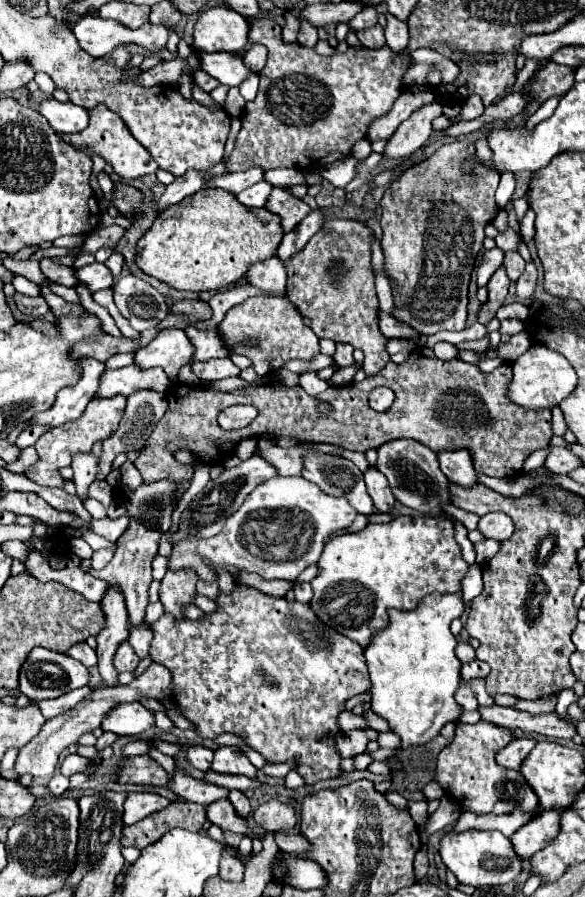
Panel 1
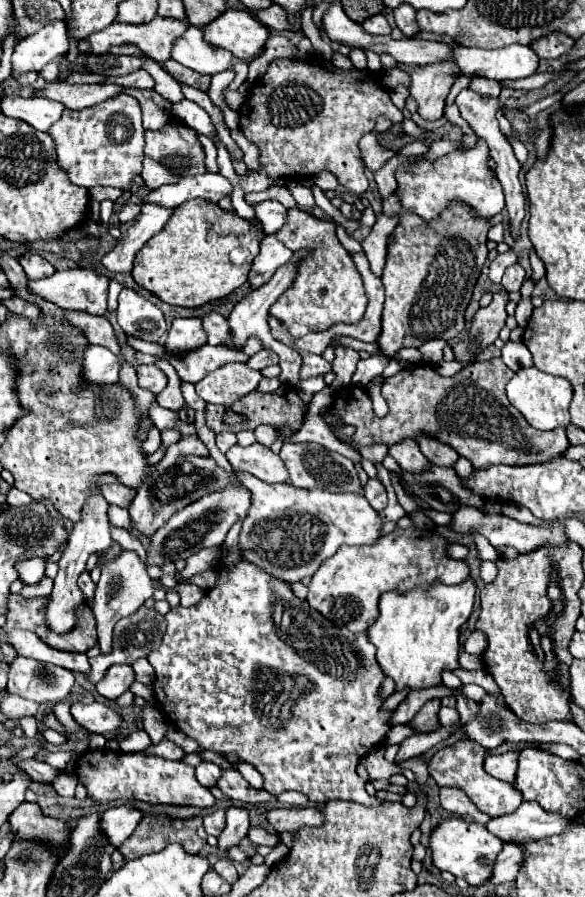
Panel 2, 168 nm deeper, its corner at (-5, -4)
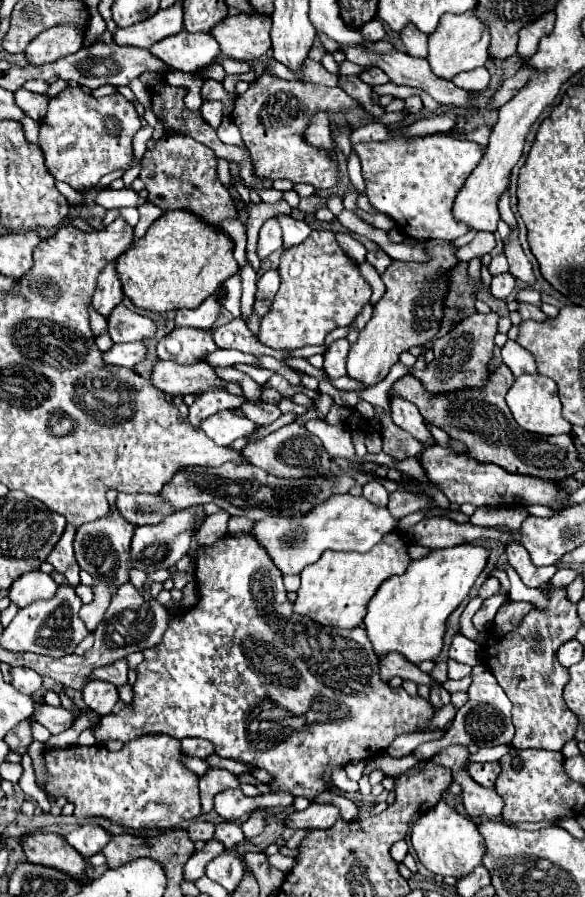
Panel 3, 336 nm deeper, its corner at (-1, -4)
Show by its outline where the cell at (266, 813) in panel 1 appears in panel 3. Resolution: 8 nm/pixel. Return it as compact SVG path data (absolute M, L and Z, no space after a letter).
M312 803L304 811L296 811L286 819L290 829L328 829L340 819L340 809L330 803Z

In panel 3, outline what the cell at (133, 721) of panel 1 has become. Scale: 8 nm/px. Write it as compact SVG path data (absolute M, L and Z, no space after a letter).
M42 705L40 709L34 711L32 715L34 721L42 723L52 735L58 735L60 731L66 731L74 723L74 713L64 709L64 707L50 707Z

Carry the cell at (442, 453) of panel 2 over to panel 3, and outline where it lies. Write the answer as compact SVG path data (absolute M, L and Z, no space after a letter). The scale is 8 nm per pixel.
M392 395L390 397L390 411L392 411L392 421L394 425L402 427L404 431L412 433L414 437L418 437L424 445L432 445L432 435L424 425L422 415L418 413L418 407L414 407L414 403L408 403L406 399Z

